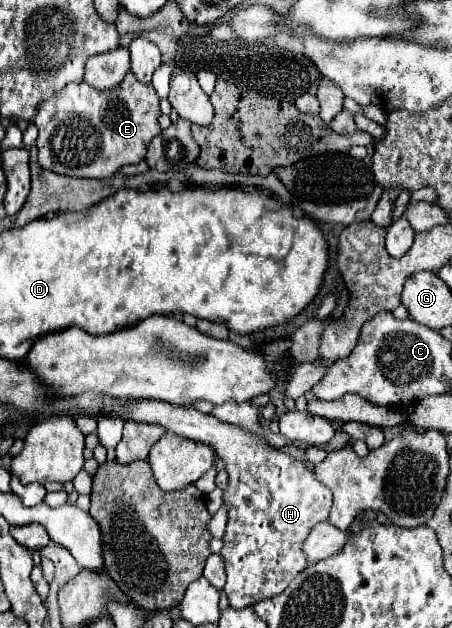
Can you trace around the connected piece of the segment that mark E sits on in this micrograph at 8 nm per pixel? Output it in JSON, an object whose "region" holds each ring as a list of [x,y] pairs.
{"region":[[[128,72],[124,80],[108,92],[92,90],[84,82],[68,84],[52,98],[40,102],[36,108],[34,124],[38,128],[38,138],[36,138],[38,166],[72,178],[94,178],[94,180],[110,178],[122,166],[138,164],[146,158],[148,144],[152,142],[154,136],[162,132],[158,118],[160,118],[160,98],[156,96],[156,90],[152,88],[152,84],[144,86],[142,82],[138,82],[132,72]]]}

